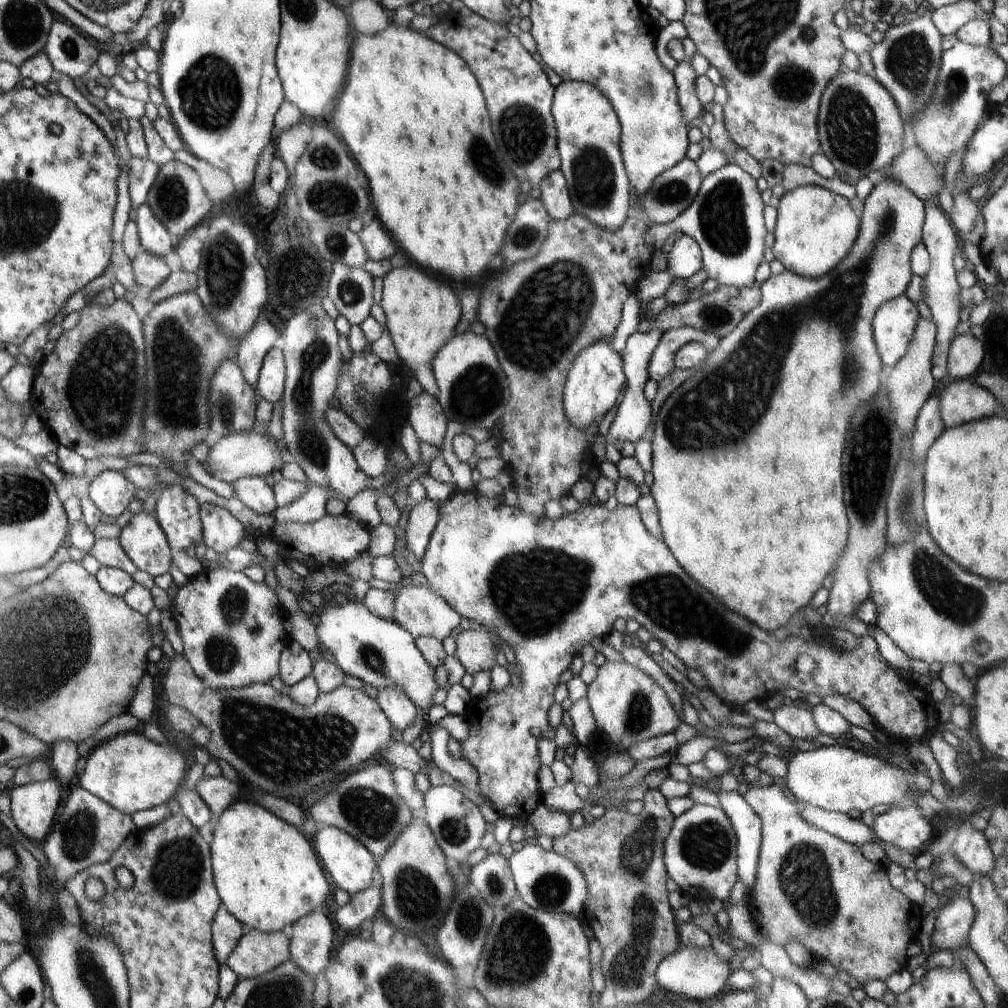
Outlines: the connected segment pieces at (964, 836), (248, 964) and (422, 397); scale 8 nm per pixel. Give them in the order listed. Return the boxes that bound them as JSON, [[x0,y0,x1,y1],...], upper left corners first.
[[950,817,996,878],[225,926,290,979],[407,390,448,450]]

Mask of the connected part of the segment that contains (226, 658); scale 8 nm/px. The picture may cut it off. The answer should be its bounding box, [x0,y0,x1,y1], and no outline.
[170,566,290,691]

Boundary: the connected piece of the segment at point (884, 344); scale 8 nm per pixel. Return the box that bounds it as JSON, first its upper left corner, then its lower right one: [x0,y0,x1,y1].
[873,294,921,366]

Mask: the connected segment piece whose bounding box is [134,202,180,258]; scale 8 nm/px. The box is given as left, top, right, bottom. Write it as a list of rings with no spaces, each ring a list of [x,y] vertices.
[[[147,202],[137,211],[135,218],[143,250],[157,257],[166,256],[177,247],[180,238],[171,235],[168,229],[153,215]]]

